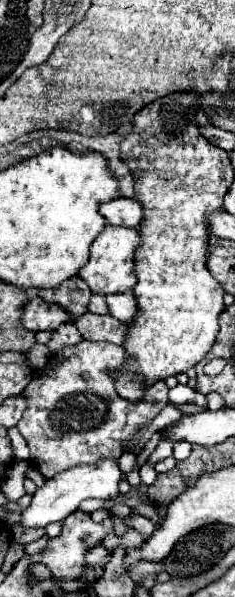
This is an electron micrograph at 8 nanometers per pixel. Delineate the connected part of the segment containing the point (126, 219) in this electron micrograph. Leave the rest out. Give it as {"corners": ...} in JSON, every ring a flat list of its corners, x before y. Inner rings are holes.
{"corners":[[123,197,103,203,99,213,107,219,109,225,123,225,133,229,137,229,143,219,143,207,137,205,135,199,123,199]]}

